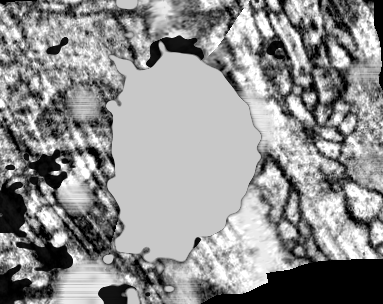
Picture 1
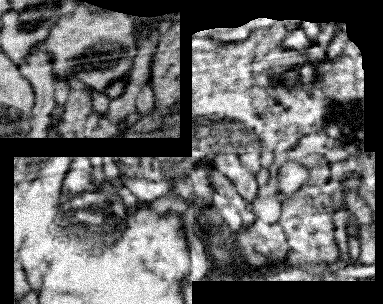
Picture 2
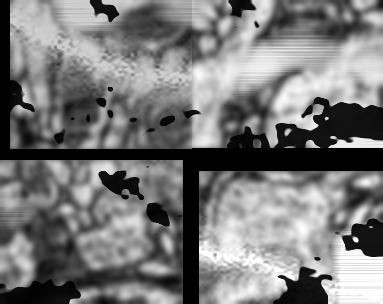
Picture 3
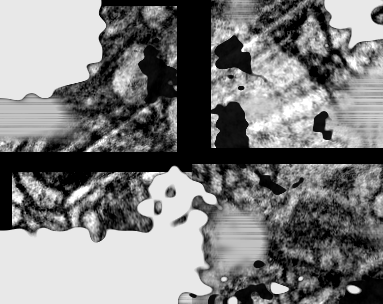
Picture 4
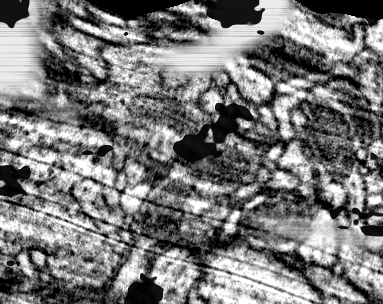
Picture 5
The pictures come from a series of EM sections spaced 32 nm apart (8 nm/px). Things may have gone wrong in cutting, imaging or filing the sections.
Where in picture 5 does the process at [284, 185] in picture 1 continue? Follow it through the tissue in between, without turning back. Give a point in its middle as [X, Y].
[321, 249]

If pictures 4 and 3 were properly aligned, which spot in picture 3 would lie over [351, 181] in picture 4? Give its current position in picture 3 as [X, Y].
[244, 228]

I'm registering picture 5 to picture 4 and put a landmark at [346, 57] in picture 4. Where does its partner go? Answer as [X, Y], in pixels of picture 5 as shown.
[348, 269]

